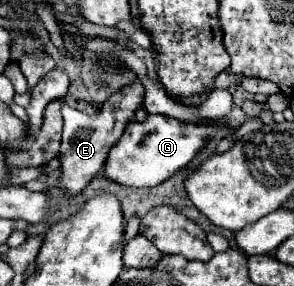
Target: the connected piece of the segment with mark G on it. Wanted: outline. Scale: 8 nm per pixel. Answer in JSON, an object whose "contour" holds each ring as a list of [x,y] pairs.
{"contour":[[[148,114],[144,122],[130,122],[126,132],[110,150],[108,160],[104,164],[104,174],[120,184],[136,186],[136,188],[154,188],[172,178],[176,172],[184,170],[206,144],[214,140],[216,134],[222,138],[234,134],[226,122],[218,124],[186,124],[176,118],[168,118],[162,114]]]}

